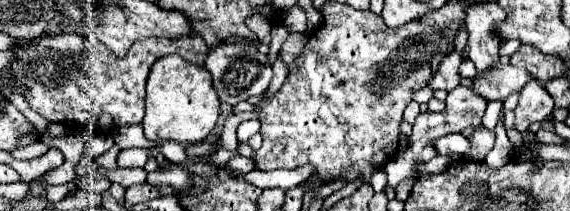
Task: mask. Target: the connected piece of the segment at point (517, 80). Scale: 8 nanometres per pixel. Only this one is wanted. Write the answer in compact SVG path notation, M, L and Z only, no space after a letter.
M497 64L497 68L489 68L485 76L477 72L471 88L473 92L477 92L477 96L483 96L485 100L505 100L511 92L521 92L521 88L529 80L533 78L527 70L513 64Z

